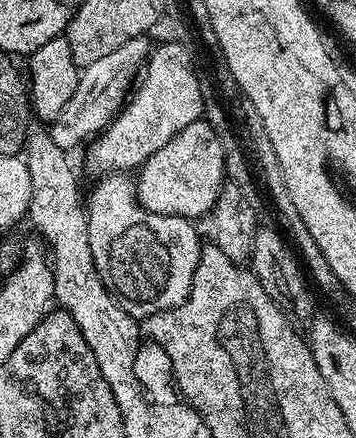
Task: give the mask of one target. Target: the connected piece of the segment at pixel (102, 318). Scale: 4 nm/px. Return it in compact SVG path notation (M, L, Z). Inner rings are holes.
M41 125L30 126L29 131L25 135L25 146L23 148L23 158L27 165L27 173L31 173L31 205L27 216L28 222L33 222L33 227L42 235L44 246L47 248L48 254L51 256L51 266L53 269L53 297L56 306L73 318L75 325L79 325L79 333L83 333L83 341L87 341L87 345L91 349L91 353L95 353L95 361L99 361L99 369L103 373L103 377L111 385L111 393L115 397L115 401L119 407L133 407L133 399L137 399L137 395L129 395L129 379L113 379L113 375L129 375L129 363L135 363L136 351L143 339L143 332L139 326L138 320L123 310L121 304L114 299L112 293L105 288L103 281L99 277L99 269L95 269L95 257L91 257L91 237L87 237L87 221L85 220L87 211L83 206L83 199L79 197L77 189L77 175L73 172L73 163L70 156L63 149L59 149L59 145L55 145L55 141L51 141L48 130Z

